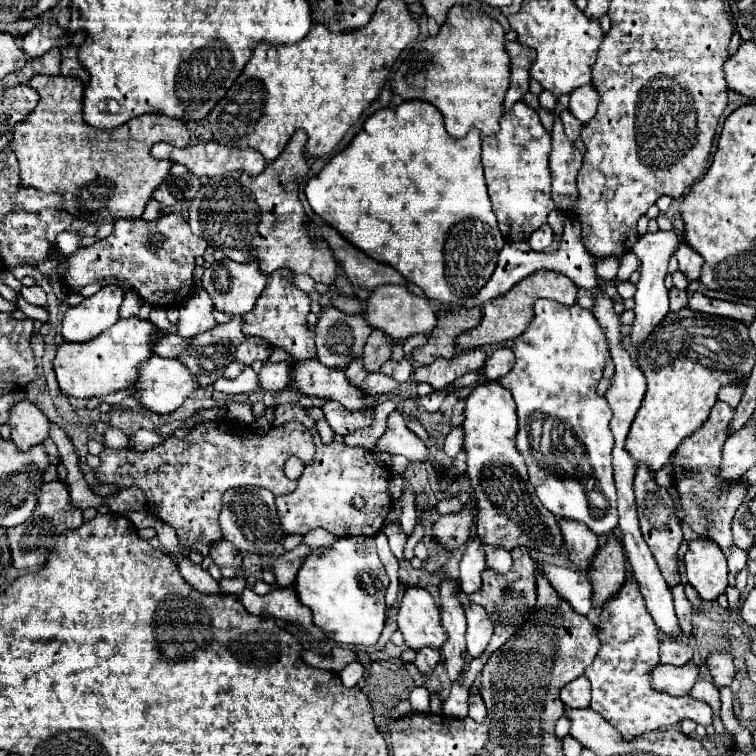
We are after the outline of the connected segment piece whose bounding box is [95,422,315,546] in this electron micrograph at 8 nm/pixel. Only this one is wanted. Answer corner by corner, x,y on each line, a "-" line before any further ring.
201,422
183,440
171,436
147,452
103,448
95,478
99,484
141,486
155,514
177,530
181,546
193,542
209,546
221,540
219,506
229,488
255,484
271,490
275,496
291,494
295,484
283,472
285,460
297,456
303,462
311,462
313,454
311,432
299,422
271,428
267,434
255,434
253,428
237,422

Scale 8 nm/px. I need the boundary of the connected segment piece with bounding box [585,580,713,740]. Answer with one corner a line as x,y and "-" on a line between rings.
629,580
621,588
621,592
605,604
599,628
603,644
591,668
585,670
585,676
593,688
591,708
601,714
611,726
615,726
625,740
631,740
649,730
663,730
665,726
677,724
685,718
703,726
711,724
713,712
709,704
691,696
669,696
651,688
649,670
660,664
659,638
657,626
647,614
643,596
635,580

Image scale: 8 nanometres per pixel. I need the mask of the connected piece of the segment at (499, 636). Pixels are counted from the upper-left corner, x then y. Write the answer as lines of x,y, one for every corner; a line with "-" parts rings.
525,546
511,550
511,556
513,556
513,566
511,566
511,570
509,570
507,574
497,574
497,580
483,580
481,590
469,596
471,602
481,604
481,606
487,610
487,614
491,616
491,622
495,624
495,634
493,634
493,638
491,638
487,650
483,652
481,658
471,660
469,668
465,670
465,676
467,676
469,684
471,684
473,678
483,670
487,658
519,630
519,626
525,622
525,616
535,608
535,566
537,566
537,564
535,564
535,560
529,556
529,552
527,552

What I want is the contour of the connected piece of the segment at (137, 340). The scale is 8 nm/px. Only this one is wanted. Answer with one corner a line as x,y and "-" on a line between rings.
131,316
121,318
119,322
115,322
115,326
111,326
91,342
63,342
53,360
59,388
67,396
93,398
135,386
135,382
139,380
139,364
153,356
155,340
161,336
163,330
159,330
151,320

